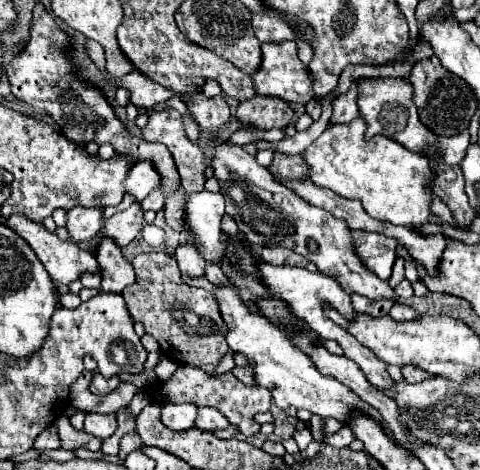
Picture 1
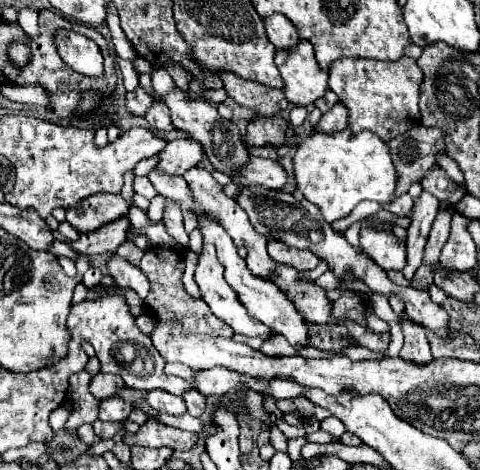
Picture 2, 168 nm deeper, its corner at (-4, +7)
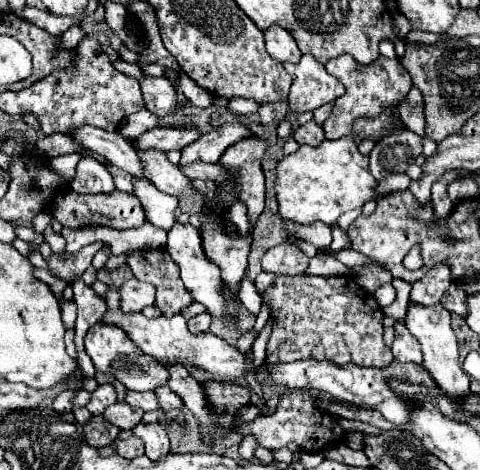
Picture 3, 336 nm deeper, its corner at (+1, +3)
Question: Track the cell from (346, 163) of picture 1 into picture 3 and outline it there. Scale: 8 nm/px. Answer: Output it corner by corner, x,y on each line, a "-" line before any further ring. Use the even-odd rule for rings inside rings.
353,137
323,141
319,147
301,145
295,153
283,157
277,163
275,189
277,189
277,201
279,201
279,215
283,219
291,219
291,221
301,223
301,225
311,225
315,221
323,221
327,225
333,225
345,211
359,209
367,201
377,199
377,179
369,171
369,157
359,153

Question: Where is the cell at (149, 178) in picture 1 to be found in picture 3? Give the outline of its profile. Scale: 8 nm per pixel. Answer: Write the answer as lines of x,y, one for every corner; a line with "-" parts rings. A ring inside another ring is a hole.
227,123
221,129
215,129
203,137
199,137
197,141
193,141
191,145
181,149
181,161
179,165
191,165
195,161
207,161
207,163
215,163
219,161
219,157
223,155
223,151
237,143
243,137
249,137
251,131
241,125
241,123

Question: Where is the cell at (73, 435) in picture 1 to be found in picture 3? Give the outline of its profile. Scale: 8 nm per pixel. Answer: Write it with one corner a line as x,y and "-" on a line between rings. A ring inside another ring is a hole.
101,415
91,417
91,421
85,425
85,441
89,445
93,445
93,447
109,445
109,443
113,443
117,439
117,435
119,435
119,427
111,425

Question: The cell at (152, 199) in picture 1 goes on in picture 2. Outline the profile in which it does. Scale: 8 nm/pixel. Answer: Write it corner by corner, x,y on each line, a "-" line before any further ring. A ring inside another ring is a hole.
136,177
134,179
134,191
138,195
144,195
146,199
154,199
158,195
158,191
154,189
154,185
148,181
148,177

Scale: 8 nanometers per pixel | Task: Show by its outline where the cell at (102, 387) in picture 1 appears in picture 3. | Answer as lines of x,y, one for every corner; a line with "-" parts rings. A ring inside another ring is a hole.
105,383
105,385
99,385
93,393
91,393
91,399
89,403
85,405
93,415
101,415
103,409
111,403
117,401
117,395
115,395
115,387
111,383

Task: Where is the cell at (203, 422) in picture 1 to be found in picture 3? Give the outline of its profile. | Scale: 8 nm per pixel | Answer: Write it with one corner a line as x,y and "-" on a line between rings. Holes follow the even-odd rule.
169,387
155,389
155,393
157,393
157,399
161,401
161,409
163,409
163,411
169,411
169,409
183,409
181,397
177,397
177,393
173,393

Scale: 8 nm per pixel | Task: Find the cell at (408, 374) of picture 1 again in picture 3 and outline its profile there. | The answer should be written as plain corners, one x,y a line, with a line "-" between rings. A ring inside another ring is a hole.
397,321
393,325
395,329
395,341
393,341
393,357
399,363
421,363
423,361
423,353
419,349
419,341
409,333
409,329
405,329
403,321

